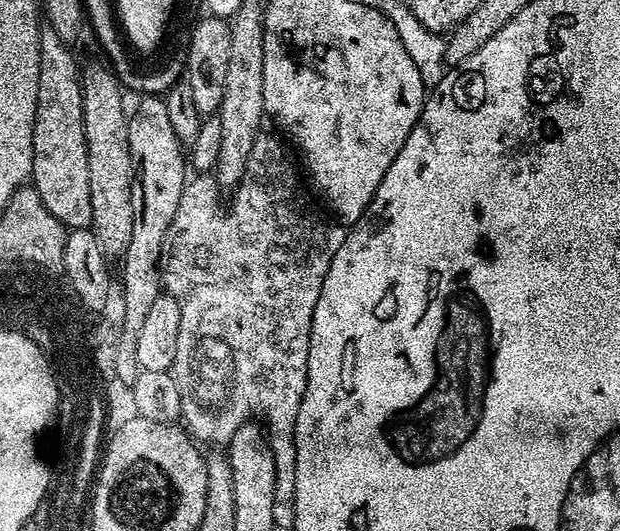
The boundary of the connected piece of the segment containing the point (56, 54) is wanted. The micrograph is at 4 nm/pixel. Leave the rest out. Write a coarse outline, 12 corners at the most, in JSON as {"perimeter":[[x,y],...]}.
{"perimeter":[[39,30],[30,183],[91,228],[81,64]]}

